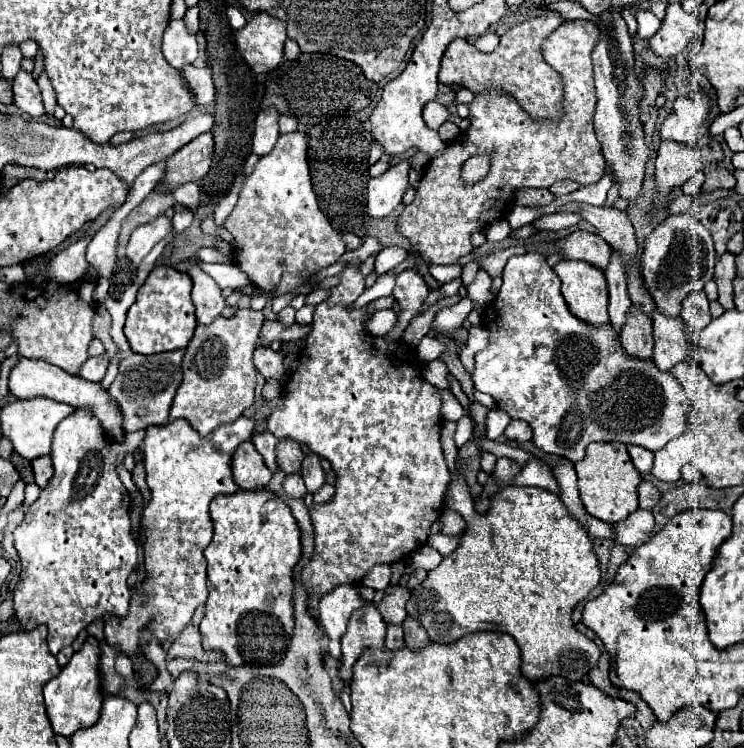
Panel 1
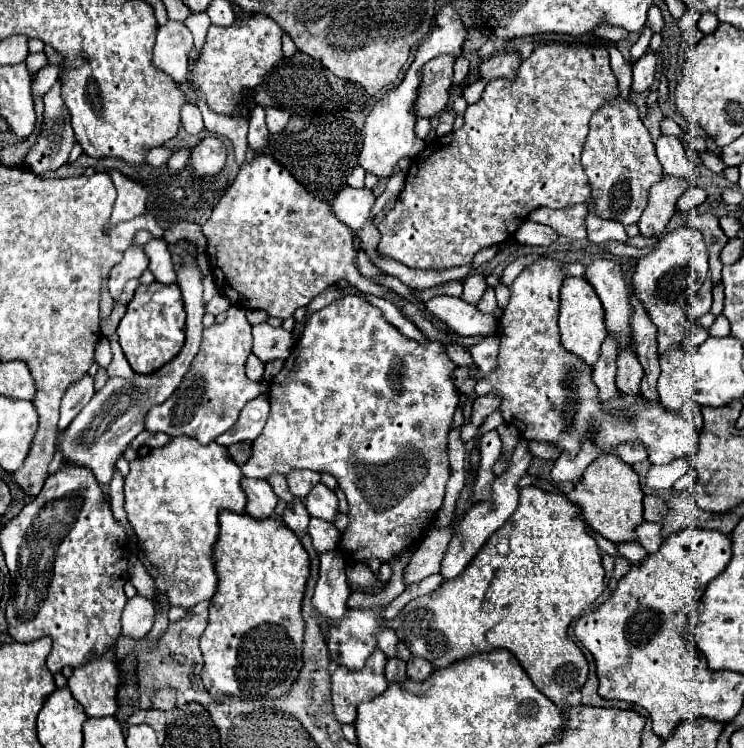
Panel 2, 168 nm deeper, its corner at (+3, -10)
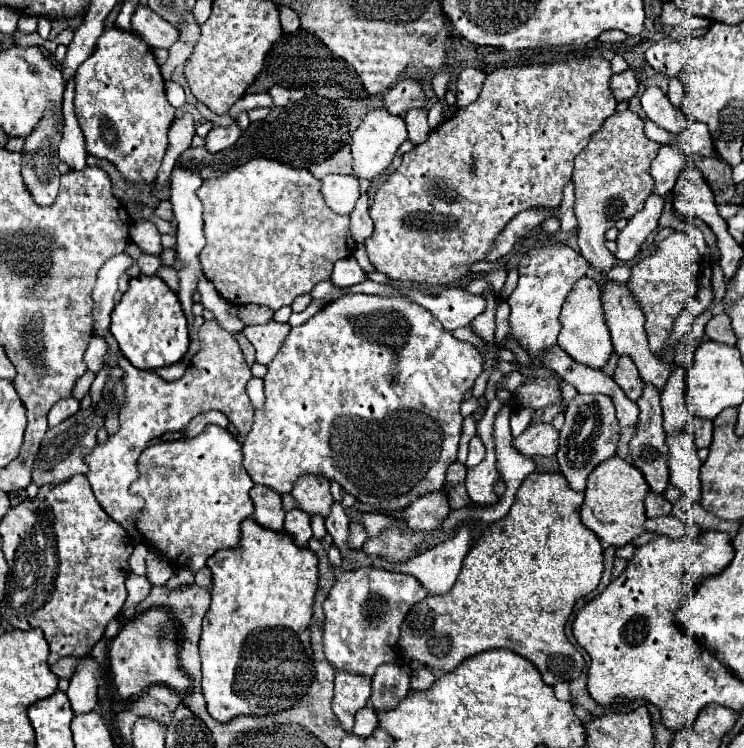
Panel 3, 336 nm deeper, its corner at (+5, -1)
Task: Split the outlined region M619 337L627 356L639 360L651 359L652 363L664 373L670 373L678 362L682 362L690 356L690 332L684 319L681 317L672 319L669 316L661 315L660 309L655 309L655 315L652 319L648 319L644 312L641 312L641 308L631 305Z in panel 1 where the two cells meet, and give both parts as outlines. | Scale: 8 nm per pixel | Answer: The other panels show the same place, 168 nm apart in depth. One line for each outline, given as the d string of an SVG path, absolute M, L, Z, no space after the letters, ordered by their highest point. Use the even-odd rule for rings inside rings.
M630 306L627 313L626 323L623 324L622 331L619 334L621 346L625 354L632 359L650 360L653 356L654 337L652 319L648 319L641 308Z
M655 309L652 317L654 350L652 363L664 372L670 373L672 368L690 356L690 332L684 319L675 319L661 315Z

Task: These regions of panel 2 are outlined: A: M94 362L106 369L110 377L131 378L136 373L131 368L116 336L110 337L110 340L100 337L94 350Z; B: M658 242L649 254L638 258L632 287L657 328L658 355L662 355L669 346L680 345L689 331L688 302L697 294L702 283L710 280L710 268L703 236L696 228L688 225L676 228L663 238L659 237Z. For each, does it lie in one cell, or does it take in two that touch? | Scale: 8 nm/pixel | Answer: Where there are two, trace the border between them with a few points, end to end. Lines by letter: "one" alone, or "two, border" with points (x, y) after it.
A: two, border (110, 340), (111, 361), (106, 369)
B: one

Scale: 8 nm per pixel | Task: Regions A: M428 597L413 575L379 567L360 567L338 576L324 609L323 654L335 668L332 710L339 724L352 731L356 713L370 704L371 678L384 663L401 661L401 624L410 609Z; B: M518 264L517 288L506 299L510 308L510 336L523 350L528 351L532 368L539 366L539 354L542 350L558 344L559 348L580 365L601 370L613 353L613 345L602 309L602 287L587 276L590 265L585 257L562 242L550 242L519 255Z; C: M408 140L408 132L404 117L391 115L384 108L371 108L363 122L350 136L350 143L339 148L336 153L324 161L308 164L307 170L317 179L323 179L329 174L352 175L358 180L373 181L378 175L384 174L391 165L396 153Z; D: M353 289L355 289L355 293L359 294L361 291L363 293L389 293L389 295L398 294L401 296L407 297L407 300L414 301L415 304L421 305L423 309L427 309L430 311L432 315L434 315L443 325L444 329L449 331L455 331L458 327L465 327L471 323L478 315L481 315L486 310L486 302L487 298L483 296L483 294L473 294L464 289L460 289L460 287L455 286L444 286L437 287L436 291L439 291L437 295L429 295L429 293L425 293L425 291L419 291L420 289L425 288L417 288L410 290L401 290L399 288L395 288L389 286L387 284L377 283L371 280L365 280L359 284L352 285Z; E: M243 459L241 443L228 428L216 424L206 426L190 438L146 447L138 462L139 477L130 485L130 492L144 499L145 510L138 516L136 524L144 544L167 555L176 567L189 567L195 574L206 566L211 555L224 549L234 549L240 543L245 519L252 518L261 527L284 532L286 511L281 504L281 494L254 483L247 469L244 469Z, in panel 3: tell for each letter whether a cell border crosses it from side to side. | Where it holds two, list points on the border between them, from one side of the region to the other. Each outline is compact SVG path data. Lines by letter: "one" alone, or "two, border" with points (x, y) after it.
A: two, border (336, 671), (347, 670), (351, 673), (363, 674), (370, 678)
B: two, border (586, 276), (579, 278), (574, 283), (562, 303), (557, 317), (559, 331), (556, 343)
C: two, border (349, 144), (351, 159), (352, 173)
D: one
E: two, border (255, 483), (249, 491), (253, 506), (252, 518)

